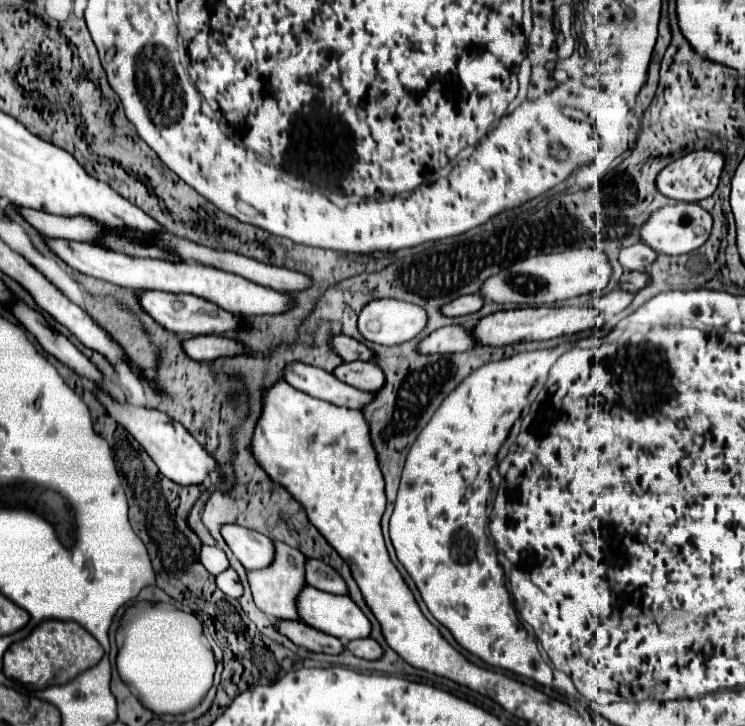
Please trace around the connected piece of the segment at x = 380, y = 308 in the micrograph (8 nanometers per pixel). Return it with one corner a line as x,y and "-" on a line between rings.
372,300
358,316
362,336
376,344
402,344
416,338
428,324
428,314
402,300

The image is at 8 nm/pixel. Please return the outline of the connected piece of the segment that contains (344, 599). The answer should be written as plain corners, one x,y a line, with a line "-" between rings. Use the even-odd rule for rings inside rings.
306,586
302,590
302,594
298,596
298,612
302,614
300,618
320,630
320,632
326,632
330,636
336,636
340,638
344,644
348,644
350,640
358,640
358,638
366,638
370,636
370,630
372,630
372,624
370,620
362,614
362,610
352,602
352,598
348,596
332,596
332,594
326,594
322,590
316,590
312,586

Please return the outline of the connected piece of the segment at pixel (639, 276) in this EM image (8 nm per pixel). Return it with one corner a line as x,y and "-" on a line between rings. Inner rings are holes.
624,270
622,278
620,278
620,290
628,290
628,292
638,292
642,290
646,284
648,284
648,274
646,272
630,272
630,270

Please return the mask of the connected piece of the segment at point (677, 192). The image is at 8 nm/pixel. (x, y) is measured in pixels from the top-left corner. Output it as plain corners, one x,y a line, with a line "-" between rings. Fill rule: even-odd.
694,150
668,164
656,178
658,190
678,202
700,202
718,188
724,154
714,150

